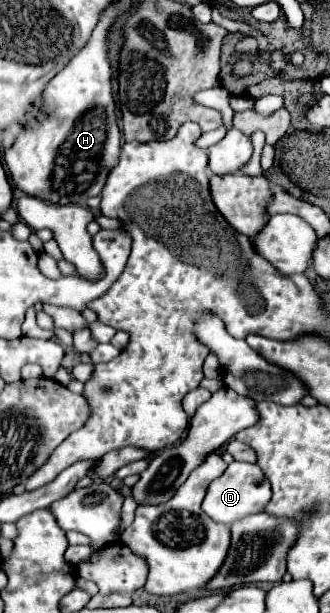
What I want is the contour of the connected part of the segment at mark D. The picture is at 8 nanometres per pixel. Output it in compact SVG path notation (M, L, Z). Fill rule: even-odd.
M233 461L227 467L227 471L209 485L207 495L203 499L203 511L213 521L223 523L223 525L231 525L233 521L239 521L239 519L243 519L247 515L261 513L265 509L265 505L269 503L269 499L271 499L271 485L265 479L265 475L259 469L259 465Z

